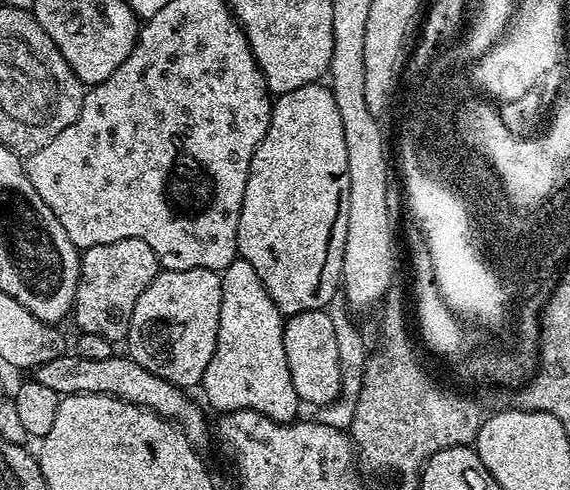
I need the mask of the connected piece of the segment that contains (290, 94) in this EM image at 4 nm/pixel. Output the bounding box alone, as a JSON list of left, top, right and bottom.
[237,83,349,315]

